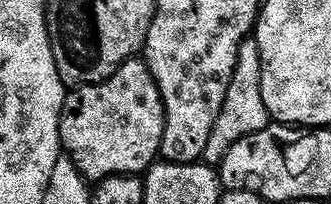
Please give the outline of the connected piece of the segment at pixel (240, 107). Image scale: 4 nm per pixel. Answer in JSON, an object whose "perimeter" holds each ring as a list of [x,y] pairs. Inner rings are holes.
{"perimeter":[[[256,38],[244,39],[239,45],[239,53],[235,57],[235,69],[231,69],[231,81],[227,81],[227,93],[223,93],[223,105],[219,109],[219,117],[215,117],[215,125],[211,125],[211,133],[207,136],[201,159],[210,165],[220,164],[223,153],[239,141],[239,137],[247,137],[247,133],[255,133],[270,122],[267,105],[263,105],[263,89],[261,88],[261,58]]]}

